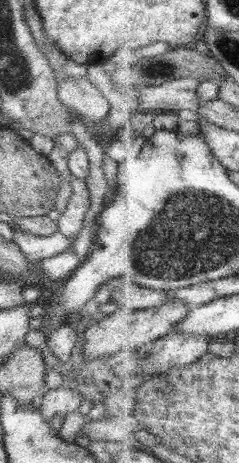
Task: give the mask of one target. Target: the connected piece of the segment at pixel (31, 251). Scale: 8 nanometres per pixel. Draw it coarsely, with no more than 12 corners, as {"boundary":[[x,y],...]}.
{"boundary":[[59,232],[19,235],[18,248],[29,266],[63,253],[72,239]]}

